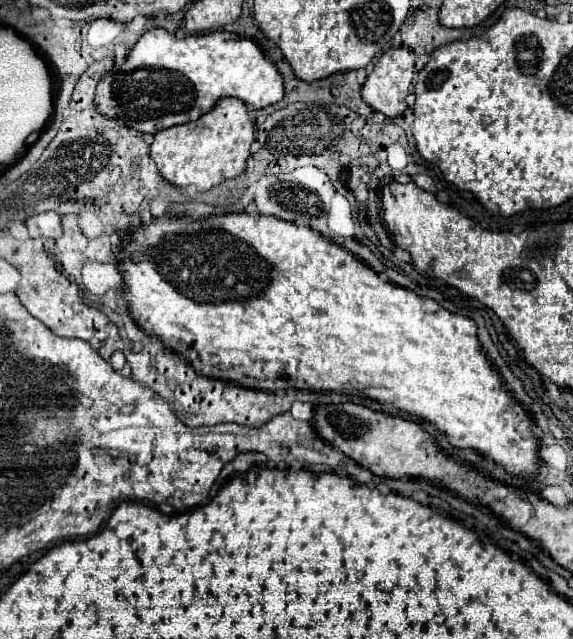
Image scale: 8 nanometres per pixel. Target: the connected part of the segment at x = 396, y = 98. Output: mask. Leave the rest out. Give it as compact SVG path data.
M399 46L399 48L389 48L381 58L379 62L375 64L373 72L367 76L367 82L363 84L363 90L361 90L361 96L363 100L377 112L383 112L385 116L389 118L397 118L401 116L405 110L407 110L407 102L405 98L409 96L409 86L413 82L413 72L415 72L415 54L405 48L405 46Z

